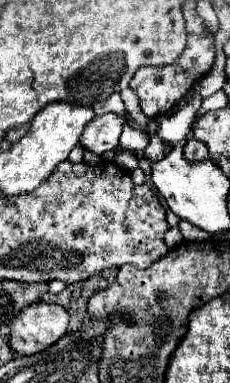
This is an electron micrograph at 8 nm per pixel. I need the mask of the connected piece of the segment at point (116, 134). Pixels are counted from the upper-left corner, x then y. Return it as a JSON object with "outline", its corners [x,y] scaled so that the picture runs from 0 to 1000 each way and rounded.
{"outline":[[[452,298],[417,303],[374,324],[348,366],[348,386],[383,392],[400,402],[461,402],[522,381],[522,345],[548,329],[548,308],[522,308],[504,298]]]}

